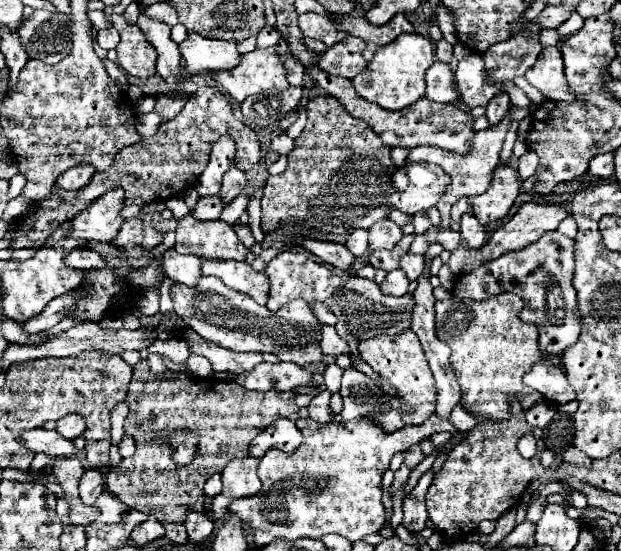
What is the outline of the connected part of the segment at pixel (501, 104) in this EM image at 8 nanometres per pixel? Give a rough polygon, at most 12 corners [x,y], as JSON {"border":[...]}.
{"border":[[501,91],[487,105],[495,125],[509,109],[509,95]]}

